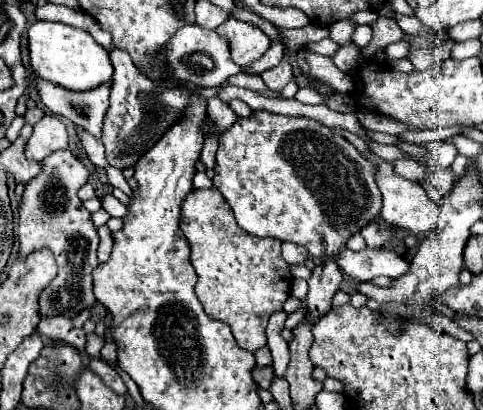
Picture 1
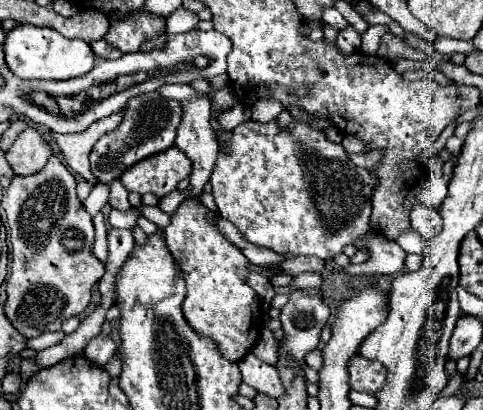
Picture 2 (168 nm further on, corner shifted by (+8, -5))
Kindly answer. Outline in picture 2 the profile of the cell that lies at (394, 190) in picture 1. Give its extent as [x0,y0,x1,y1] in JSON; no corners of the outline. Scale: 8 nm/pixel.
[398,230,426,256]

